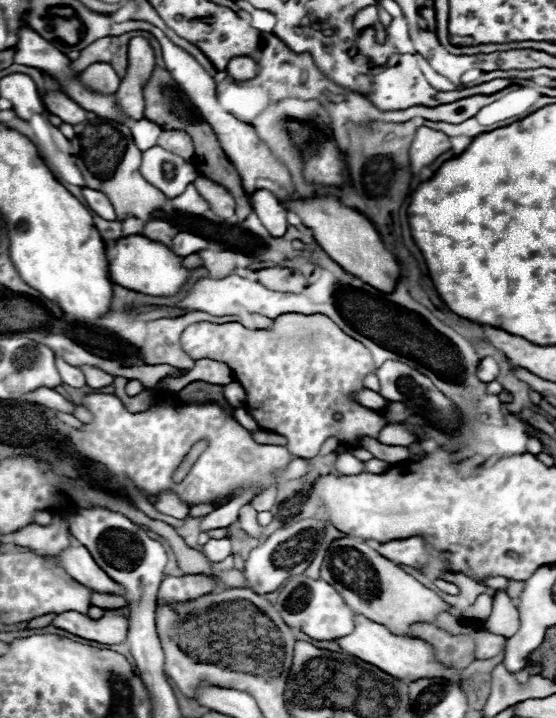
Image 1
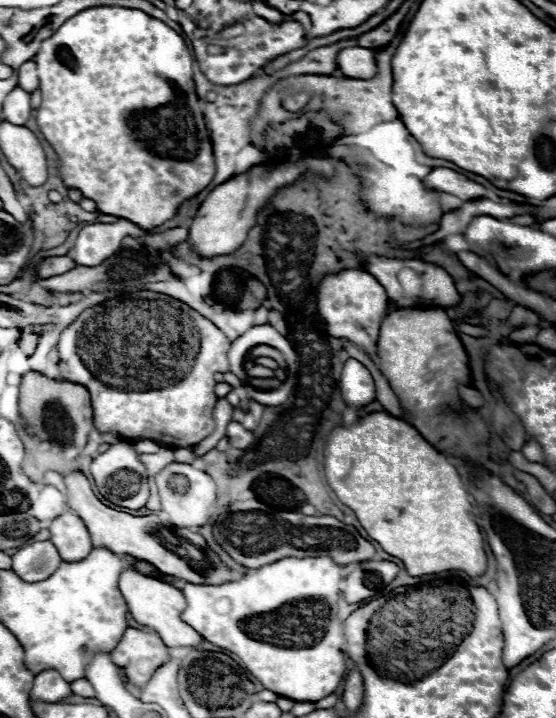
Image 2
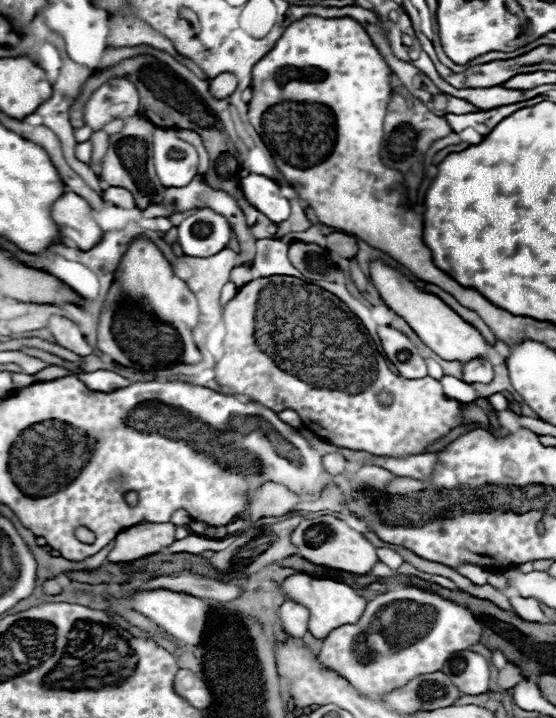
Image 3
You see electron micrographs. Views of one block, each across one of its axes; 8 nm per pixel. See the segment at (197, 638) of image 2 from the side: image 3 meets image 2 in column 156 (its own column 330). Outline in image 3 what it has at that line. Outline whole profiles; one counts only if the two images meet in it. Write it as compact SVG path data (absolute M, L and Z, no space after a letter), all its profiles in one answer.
M298 572L290 578L284 580L282 584L282 592L290 598L290 600L296 600L296 602L302 602L308 610L310 610L310 632L316 636L316 638L326 638L334 628L338 626L344 626L344 624L356 624L364 610L366 610L366 604L368 600L358 596L354 588L350 588L348 584L342 584L342 582L334 582L334 580L322 580L322 578L312 578L304 572Z

